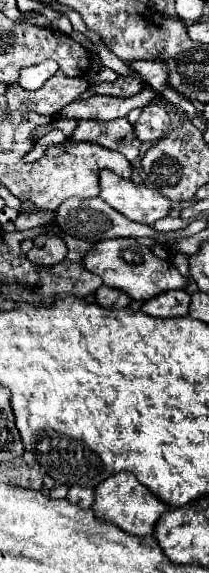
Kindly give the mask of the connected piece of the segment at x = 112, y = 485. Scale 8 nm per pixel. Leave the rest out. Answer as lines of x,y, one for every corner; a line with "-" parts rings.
118,472
118,474
106,478
96,488
96,500
92,506
92,510
98,518
102,518
110,524
116,524
118,528
122,528
124,532
134,534
134,536
152,536
156,522
168,508
170,508
168,504
162,504
162,500
158,496
154,496
146,486
142,486
130,472

